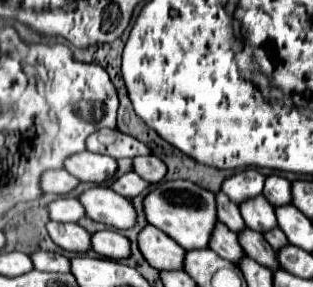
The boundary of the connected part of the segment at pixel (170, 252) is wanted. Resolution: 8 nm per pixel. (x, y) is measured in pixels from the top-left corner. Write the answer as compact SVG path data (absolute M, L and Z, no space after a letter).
M148 225L138 235L138 247L146 261L158 271L178 271L182 269L182 259L186 251L166 233Z

